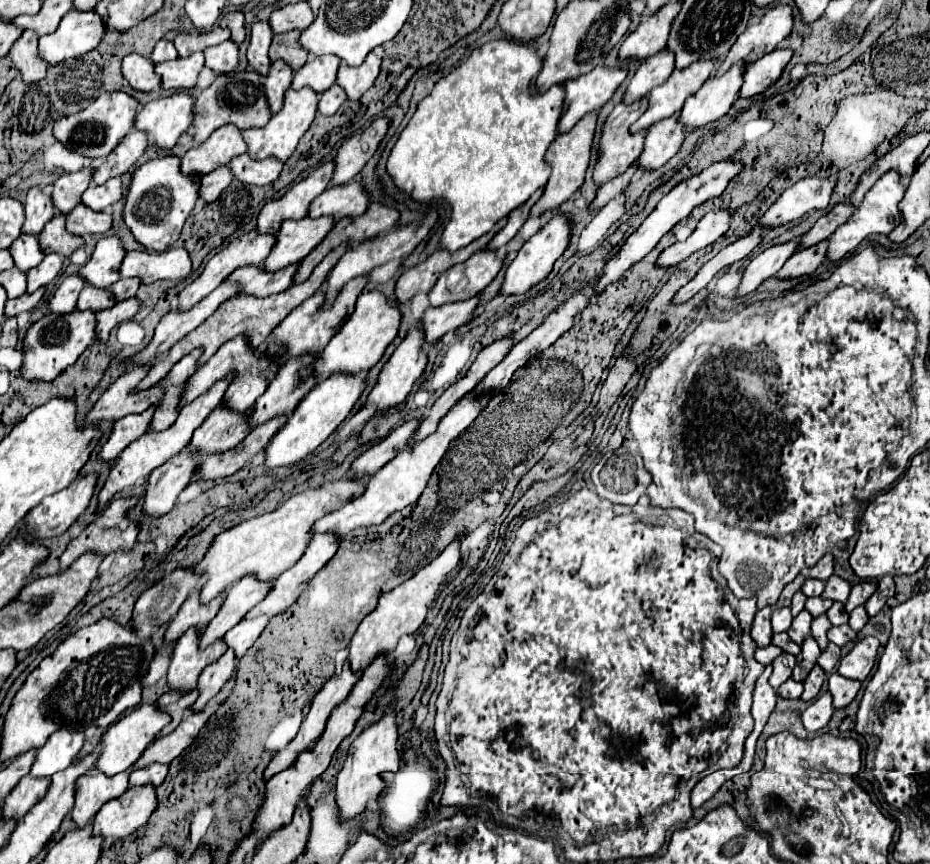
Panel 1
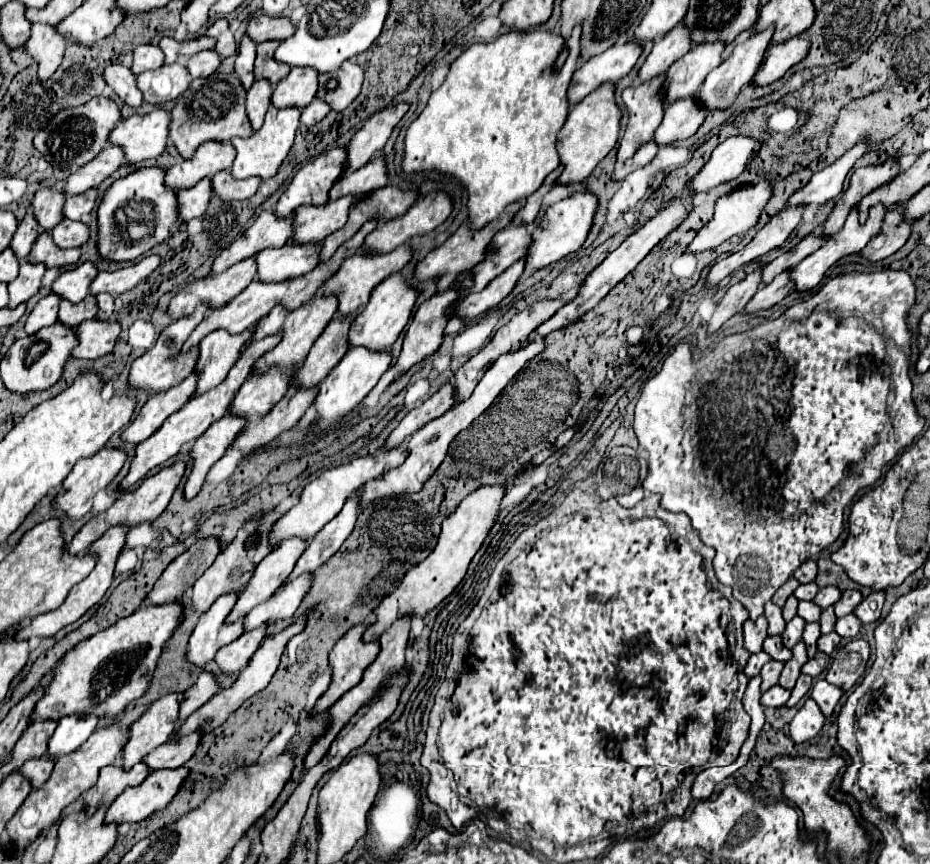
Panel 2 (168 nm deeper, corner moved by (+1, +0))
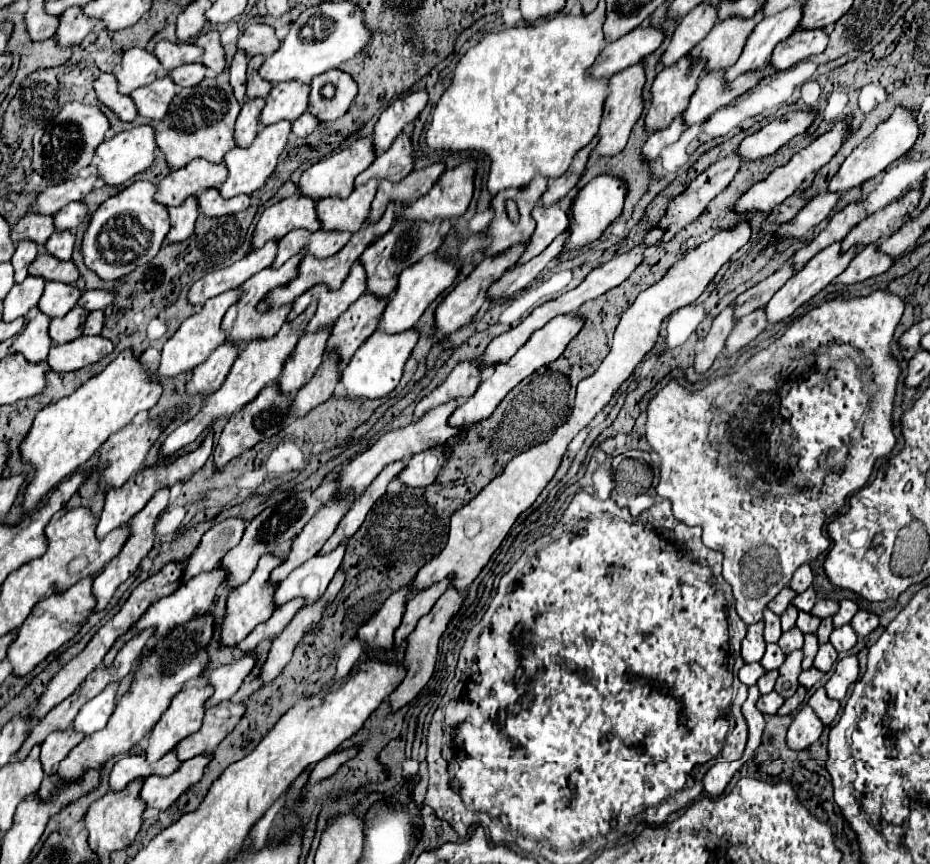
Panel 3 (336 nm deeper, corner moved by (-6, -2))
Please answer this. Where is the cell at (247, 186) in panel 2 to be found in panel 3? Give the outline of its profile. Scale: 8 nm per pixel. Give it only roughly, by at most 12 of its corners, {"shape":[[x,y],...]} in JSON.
{"shape":[[219,189],[199,193],[207,217],[233,215],[251,205],[251,195],[221,197]]}

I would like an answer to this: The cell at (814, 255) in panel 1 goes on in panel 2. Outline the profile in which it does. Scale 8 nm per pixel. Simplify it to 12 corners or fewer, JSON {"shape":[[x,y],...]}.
{"shape":[[782,273],[760,285],[742,313],[770,309],[790,293],[792,281]]}

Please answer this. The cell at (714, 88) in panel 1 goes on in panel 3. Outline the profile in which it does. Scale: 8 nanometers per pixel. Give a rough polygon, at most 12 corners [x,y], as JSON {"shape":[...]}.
{"shape":[[801,3],[763,19],[725,81],[763,69],[801,21]]}

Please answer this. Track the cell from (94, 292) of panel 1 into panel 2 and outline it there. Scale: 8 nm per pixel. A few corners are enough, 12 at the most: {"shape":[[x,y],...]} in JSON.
{"shape":[[88,295],[76,305],[62,301],[58,321],[78,327],[94,319],[96,297]]}

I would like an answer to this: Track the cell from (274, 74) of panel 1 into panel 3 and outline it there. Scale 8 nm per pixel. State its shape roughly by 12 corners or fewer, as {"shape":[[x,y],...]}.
{"shape":[[265,99],[243,103],[235,125],[237,145],[247,147],[261,127]]}

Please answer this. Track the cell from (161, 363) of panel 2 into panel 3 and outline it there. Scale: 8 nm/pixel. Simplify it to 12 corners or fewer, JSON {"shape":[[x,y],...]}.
{"shape":[[237,291],[211,297],[163,345],[159,377],[191,373],[225,341]]}

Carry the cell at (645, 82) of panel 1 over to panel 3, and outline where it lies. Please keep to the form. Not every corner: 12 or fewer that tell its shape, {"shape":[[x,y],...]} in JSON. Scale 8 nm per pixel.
{"shape":[[705,1],[679,21],[663,67],[685,57],[717,23]]}

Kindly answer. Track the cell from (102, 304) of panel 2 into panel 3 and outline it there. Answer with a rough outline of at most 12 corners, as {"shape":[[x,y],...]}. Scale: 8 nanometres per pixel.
{"shape":[[91,311],[85,335],[99,335],[105,325],[103,311]]}

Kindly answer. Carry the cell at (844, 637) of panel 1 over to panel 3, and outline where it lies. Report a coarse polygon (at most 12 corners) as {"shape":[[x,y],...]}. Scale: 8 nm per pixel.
{"shape":[[831,643],[819,647],[813,665],[827,673],[837,661]]}

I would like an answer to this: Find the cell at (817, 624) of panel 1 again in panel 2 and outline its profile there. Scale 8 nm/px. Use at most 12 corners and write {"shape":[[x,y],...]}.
{"shape":[[808,623],[802,641],[808,647],[808,657],[816,653],[820,637],[818,623]]}

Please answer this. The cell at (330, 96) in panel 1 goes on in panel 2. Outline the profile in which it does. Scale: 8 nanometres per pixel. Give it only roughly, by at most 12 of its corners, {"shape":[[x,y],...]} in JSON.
{"shape":[[314,99],[302,109],[300,125],[320,123],[330,107]]}

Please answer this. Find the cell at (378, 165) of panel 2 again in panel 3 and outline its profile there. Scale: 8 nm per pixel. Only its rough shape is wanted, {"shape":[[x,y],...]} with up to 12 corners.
{"shape":[[407,133],[375,157],[355,179],[399,183],[413,171],[413,149]]}

